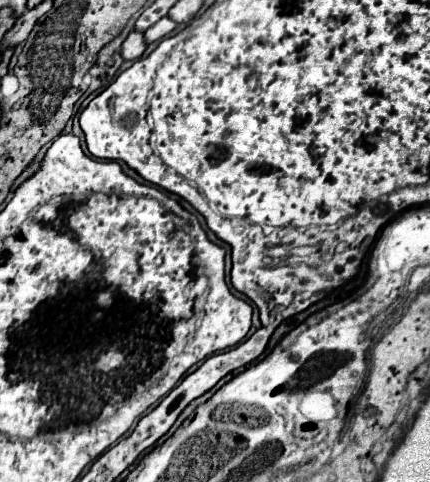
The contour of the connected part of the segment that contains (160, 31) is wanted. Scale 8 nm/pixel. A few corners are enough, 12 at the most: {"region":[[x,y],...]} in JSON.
{"region":[[163,16],[151,28],[145,30],[145,40],[165,38],[177,24],[169,16]]}

